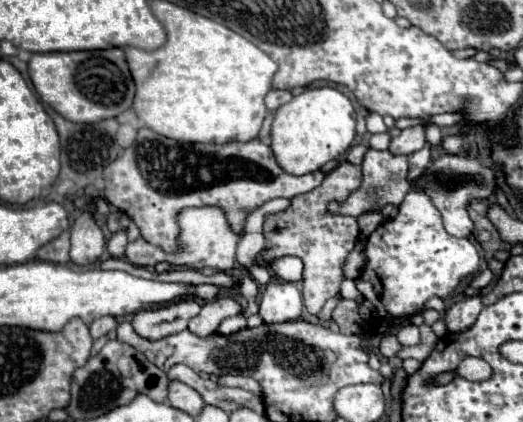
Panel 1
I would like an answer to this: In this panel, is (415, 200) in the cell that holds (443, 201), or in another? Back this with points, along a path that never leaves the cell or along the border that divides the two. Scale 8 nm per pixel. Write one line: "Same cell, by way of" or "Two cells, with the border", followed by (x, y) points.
Two cells, with the border (416, 187), (422, 189), (432, 200), (434, 207), (442, 213), (444, 227), (450, 235), (454, 237), (469, 237)

